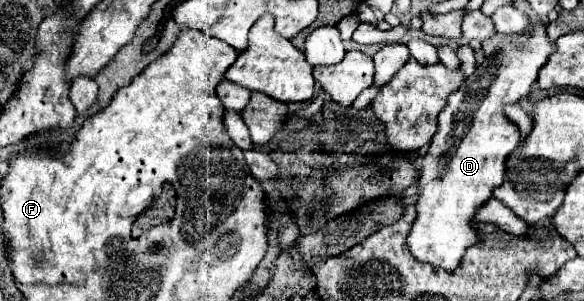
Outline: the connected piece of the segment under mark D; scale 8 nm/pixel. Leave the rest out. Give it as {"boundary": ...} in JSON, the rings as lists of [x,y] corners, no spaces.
{"boundary":[[[534,22],[532,28],[518,40],[502,40],[500,50],[492,56],[486,56],[482,64],[476,66],[476,72],[464,80],[464,84],[450,94],[448,106],[438,116],[438,130],[432,138],[432,144],[424,156],[422,168],[420,168],[420,192],[418,192],[418,216],[414,220],[414,226],[408,234],[408,246],[412,256],[416,256],[420,262],[430,262],[436,268],[454,270],[464,254],[464,250],[472,244],[476,244],[476,230],[470,226],[474,220],[474,212],[478,206],[482,206],[486,200],[492,198],[492,190],[504,182],[504,164],[510,152],[514,152],[520,144],[520,130],[518,126],[508,120],[504,114],[504,106],[518,104],[522,98],[526,98],[532,90],[532,84],[538,78],[538,70],[546,64],[550,54],[554,54],[556,44],[550,42],[546,34],[546,24]]]}

